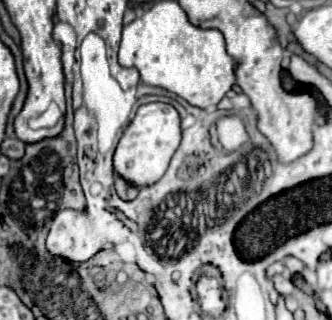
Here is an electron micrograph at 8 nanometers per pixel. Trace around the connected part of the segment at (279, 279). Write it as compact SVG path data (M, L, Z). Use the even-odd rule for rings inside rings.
M274 276L272 278L272 282L274 282L274 288L278 290L278 294L282 294L282 296L286 296L286 294L292 294L292 290L294 290L294 284L292 284L292 280L288 280L288 278L284 278L284 276Z

